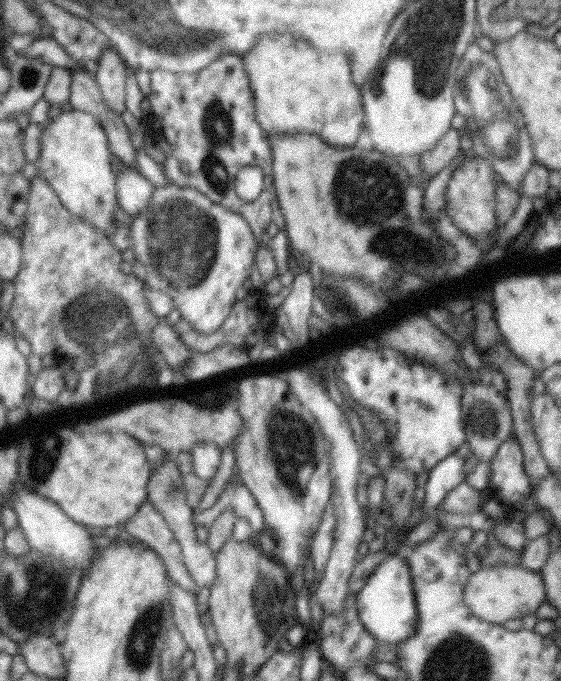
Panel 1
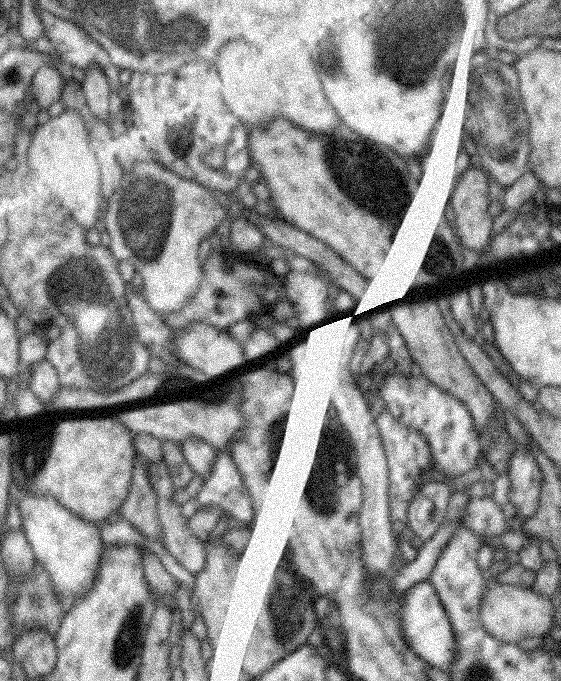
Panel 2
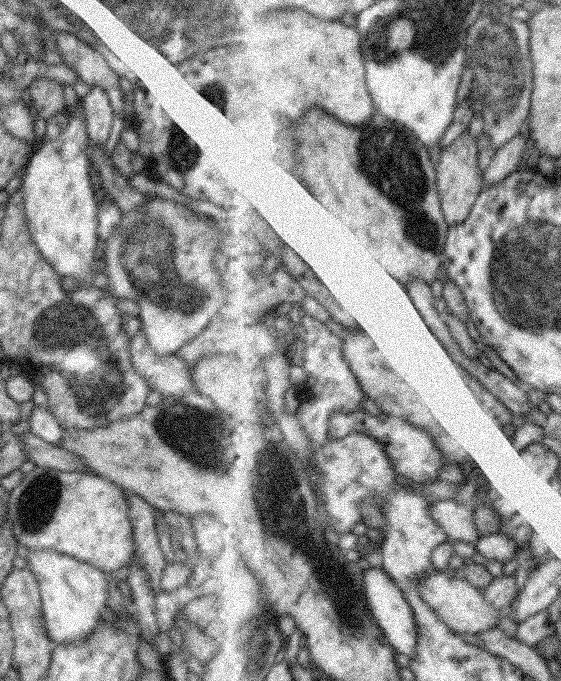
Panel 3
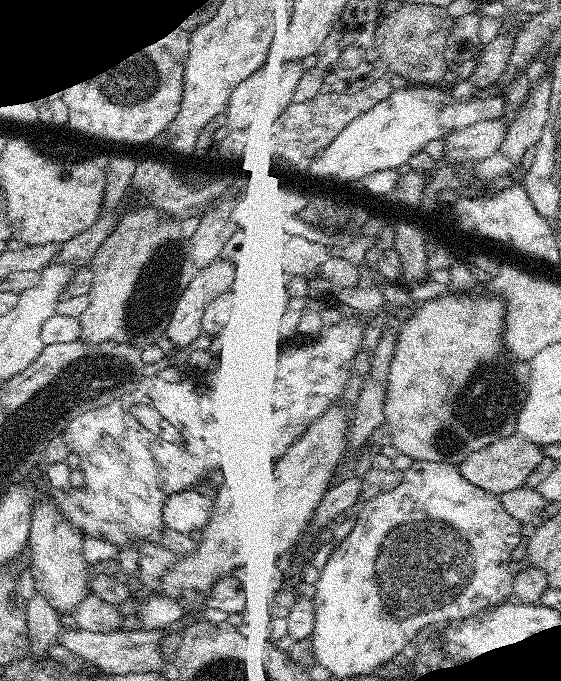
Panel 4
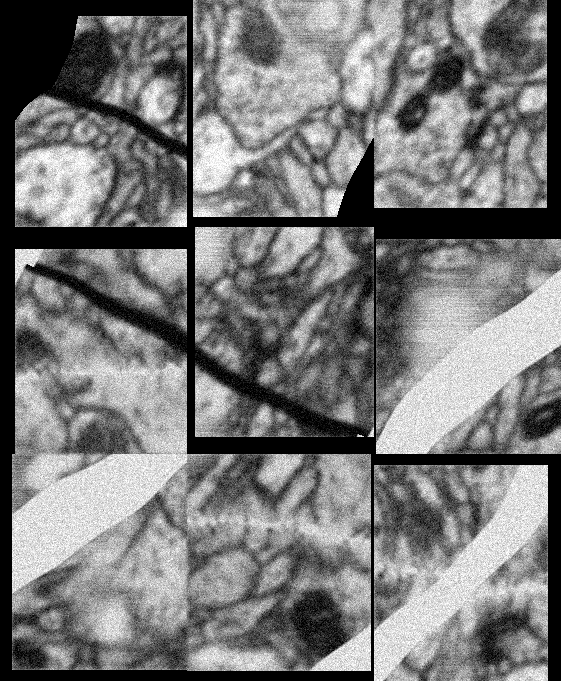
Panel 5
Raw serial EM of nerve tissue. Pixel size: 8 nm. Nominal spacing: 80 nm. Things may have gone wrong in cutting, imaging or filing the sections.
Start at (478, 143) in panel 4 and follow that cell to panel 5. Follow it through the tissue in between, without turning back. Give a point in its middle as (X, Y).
(479, 202)

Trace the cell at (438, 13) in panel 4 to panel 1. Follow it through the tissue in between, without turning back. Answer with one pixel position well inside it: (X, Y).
(1, 149)

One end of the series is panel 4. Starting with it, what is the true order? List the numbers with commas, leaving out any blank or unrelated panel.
4, 3, 2, 1, 5

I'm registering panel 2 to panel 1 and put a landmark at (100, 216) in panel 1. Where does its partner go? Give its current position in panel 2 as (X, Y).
(79, 192)

